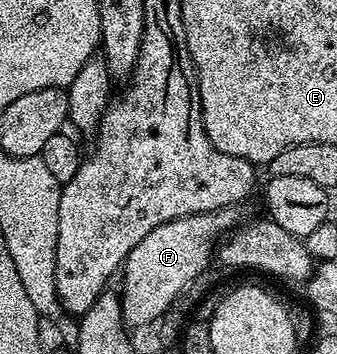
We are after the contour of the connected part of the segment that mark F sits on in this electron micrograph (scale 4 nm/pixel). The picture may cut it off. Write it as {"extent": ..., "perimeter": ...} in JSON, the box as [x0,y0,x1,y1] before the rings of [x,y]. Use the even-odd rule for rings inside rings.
{"extent":[120,207,237,328],"perimeter":[[[223,207],[217,211],[203,211],[166,221],[142,237],[134,249],[130,249],[122,268],[124,291],[120,295],[124,321],[129,328],[144,327],[147,323],[155,324],[163,319],[178,293],[186,289],[199,274],[209,270],[208,262],[214,259],[222,236],[237,226],[236,213],[236,207]]]}

